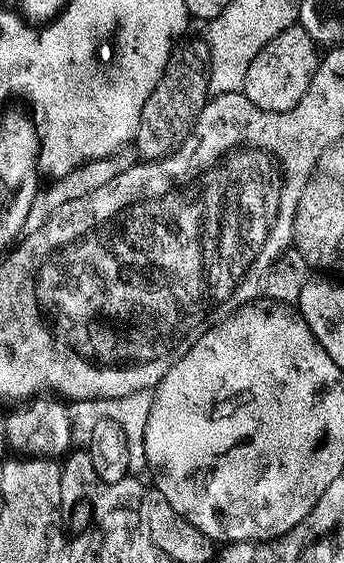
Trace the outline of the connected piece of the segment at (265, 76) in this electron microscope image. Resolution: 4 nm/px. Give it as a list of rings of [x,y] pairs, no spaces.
[[[294,24],[279,32],[279,36],[272,38],[259,52],[259,56],[251,60],[251,68],[247,68],[243,91],[247,100],[267,112],[287,112],[295,108],[299,100],[303,100],[307,88],[311,88],[311,80],[317,71],[317,45],[314,38],[300,24]]]

